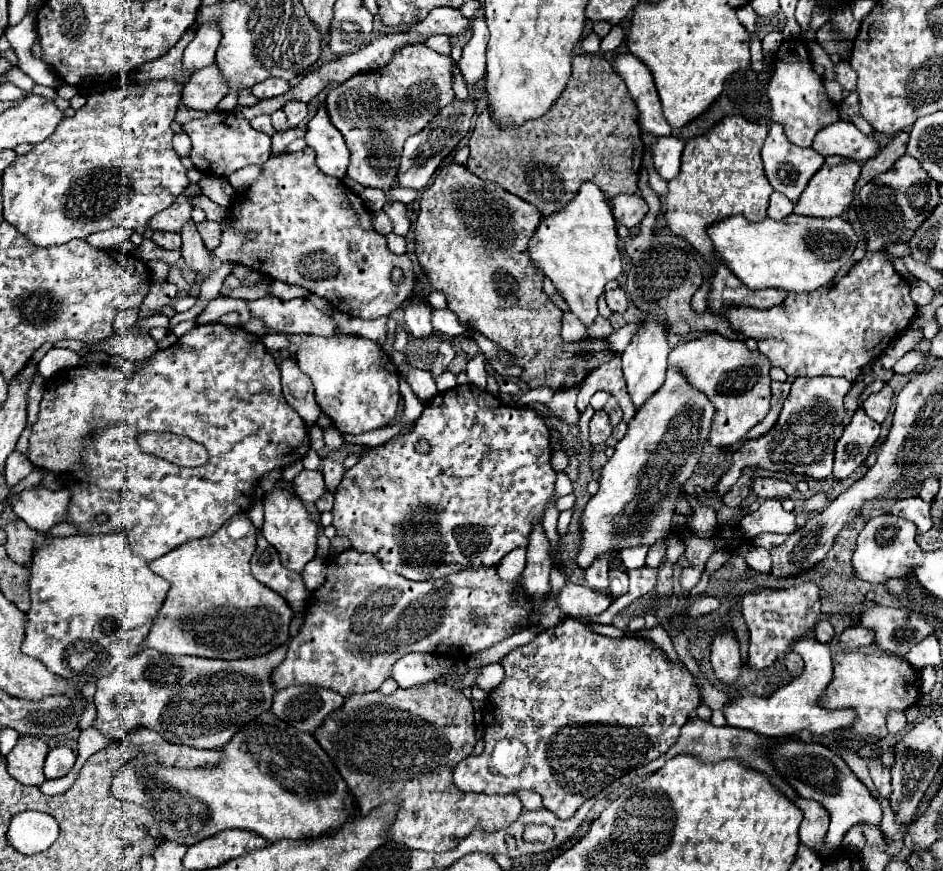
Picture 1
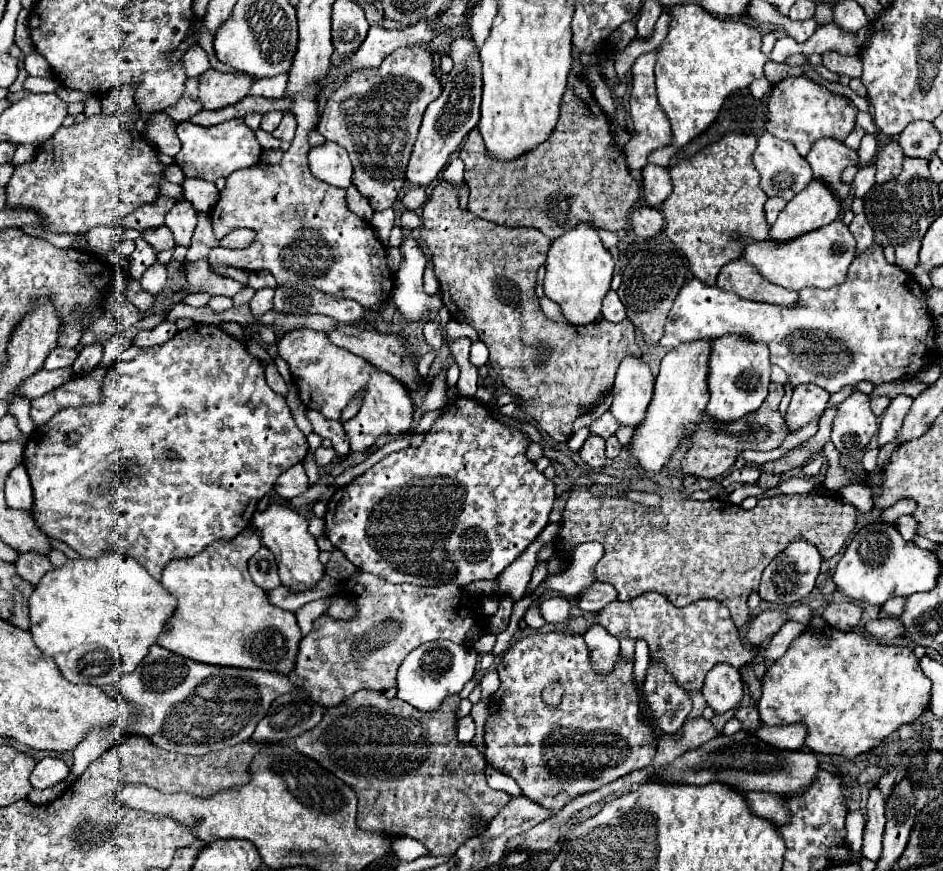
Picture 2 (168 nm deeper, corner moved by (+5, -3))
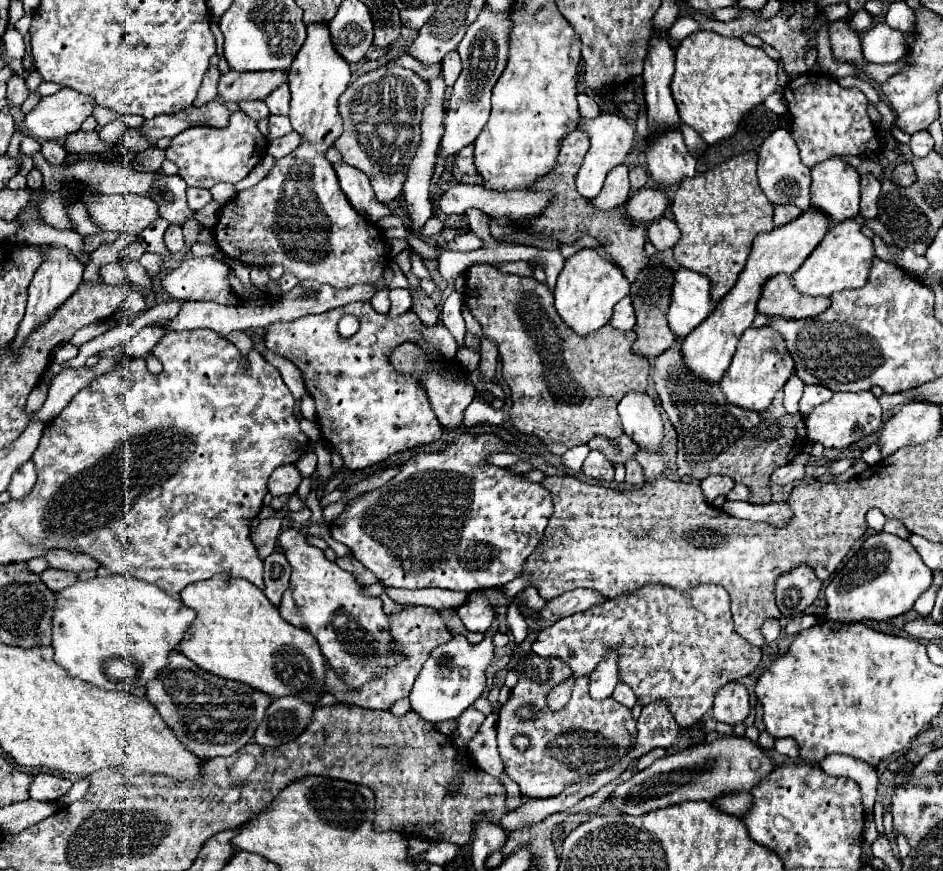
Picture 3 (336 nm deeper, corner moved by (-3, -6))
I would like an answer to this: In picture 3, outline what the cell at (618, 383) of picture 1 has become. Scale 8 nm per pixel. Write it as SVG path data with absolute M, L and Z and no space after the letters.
M638 448L636 450L636 460L642 464L646 480L654 480L654 476L662 474L662 470L664 470L664 458L660 454L652 454L648 450Z

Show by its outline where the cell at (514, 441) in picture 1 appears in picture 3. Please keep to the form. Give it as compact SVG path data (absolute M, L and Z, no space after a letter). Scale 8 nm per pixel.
M458 432L442 450L416 454L398 466L398 474L382 488L352 498L334 520L334 530L330 524L330 534L346 544L352 556L372 570L384 586L408 590L434 586L462 592L498 588L524 572L524 564L540 544L554 512L552 496L542 484L488 462L504 450L506 444L492 432Z

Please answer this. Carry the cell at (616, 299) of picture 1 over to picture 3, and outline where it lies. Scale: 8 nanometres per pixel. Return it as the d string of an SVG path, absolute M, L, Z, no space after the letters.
M630 296L622 298L616 306L614 306L614 314L612 314L612 320L610 324L618 330L632 330L634 324L636 324L636 318L634 318L634 310L632 310L632 300Z

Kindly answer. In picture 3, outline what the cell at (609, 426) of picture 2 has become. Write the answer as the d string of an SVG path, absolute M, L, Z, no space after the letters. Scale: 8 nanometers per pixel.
M622 434L618 438L604 438L604 436L594 436L588 446L594 450L602 450L610 460L612 464L624 464L628 458L634 456L636 452L636 444L634 440L630 440L630 436Z

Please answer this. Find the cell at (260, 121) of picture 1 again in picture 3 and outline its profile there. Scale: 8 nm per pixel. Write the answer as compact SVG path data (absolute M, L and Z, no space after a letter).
M258 100L258 102L242 102L240 106L242 106L242 110L244 110L248 116L252 116L252 120L256 120L256 122L260 122L262 118L268 118L268 116L270 116L270 110L268 110L268 106L266 106L264 100Z

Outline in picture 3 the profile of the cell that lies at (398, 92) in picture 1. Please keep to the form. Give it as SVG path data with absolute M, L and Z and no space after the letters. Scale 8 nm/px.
M394 62L362 74L340 96L344 132L334 142L334 148L348 164L368 174L376 200L382 204L396 200L402 192L410 162L420 146L420 122L428 96L430 84Z

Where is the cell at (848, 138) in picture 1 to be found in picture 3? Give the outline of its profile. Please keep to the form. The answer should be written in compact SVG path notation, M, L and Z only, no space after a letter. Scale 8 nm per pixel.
M832 156L812 168L812 204L834 222L858 216L860 174L840 156Z

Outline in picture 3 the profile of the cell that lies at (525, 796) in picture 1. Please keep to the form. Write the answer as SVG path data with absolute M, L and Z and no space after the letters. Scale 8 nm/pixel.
M496 714L486 716L478 734L468 744L468 750L470 750L472 760L476 762L478 768L488 772L496 780L502 780L504 764L502 764L498 748L496 748Z

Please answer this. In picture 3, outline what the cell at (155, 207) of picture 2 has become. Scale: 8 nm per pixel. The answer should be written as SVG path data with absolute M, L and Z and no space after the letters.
M116 194L100 196L90 204L92 220L104 226L108 232L128 232L140 234L148 224L160 218L158 204L152 198L138 194Z

